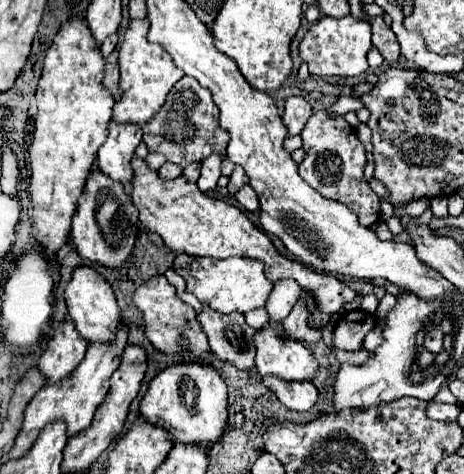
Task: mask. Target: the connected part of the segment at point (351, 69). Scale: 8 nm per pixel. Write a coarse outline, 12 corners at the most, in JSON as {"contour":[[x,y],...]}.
{"contour":[[319,18],[299,42],[315,76],[367,72],[371,24]]}

